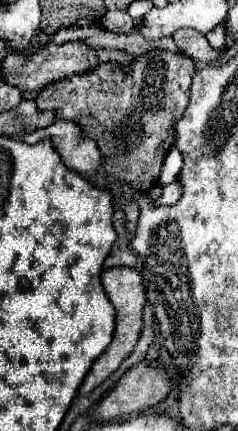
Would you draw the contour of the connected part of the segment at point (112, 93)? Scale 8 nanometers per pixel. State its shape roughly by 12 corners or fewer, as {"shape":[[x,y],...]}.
{"shape":[[148,51],[54,81],[40,109],[80,123],[102,175],[144,193],[196,63]]}

